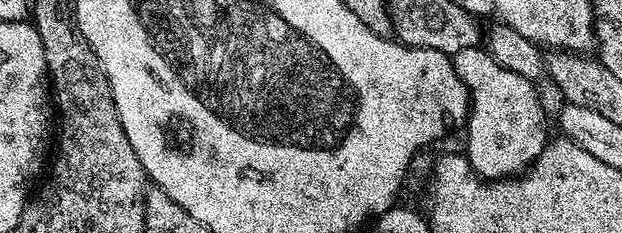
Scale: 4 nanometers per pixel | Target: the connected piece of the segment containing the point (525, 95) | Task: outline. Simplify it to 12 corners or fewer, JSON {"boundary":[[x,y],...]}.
{"boundary":[[485,47],[452,54],[470,92],[464,155],[486,181],[548,144],[539,86]]}

